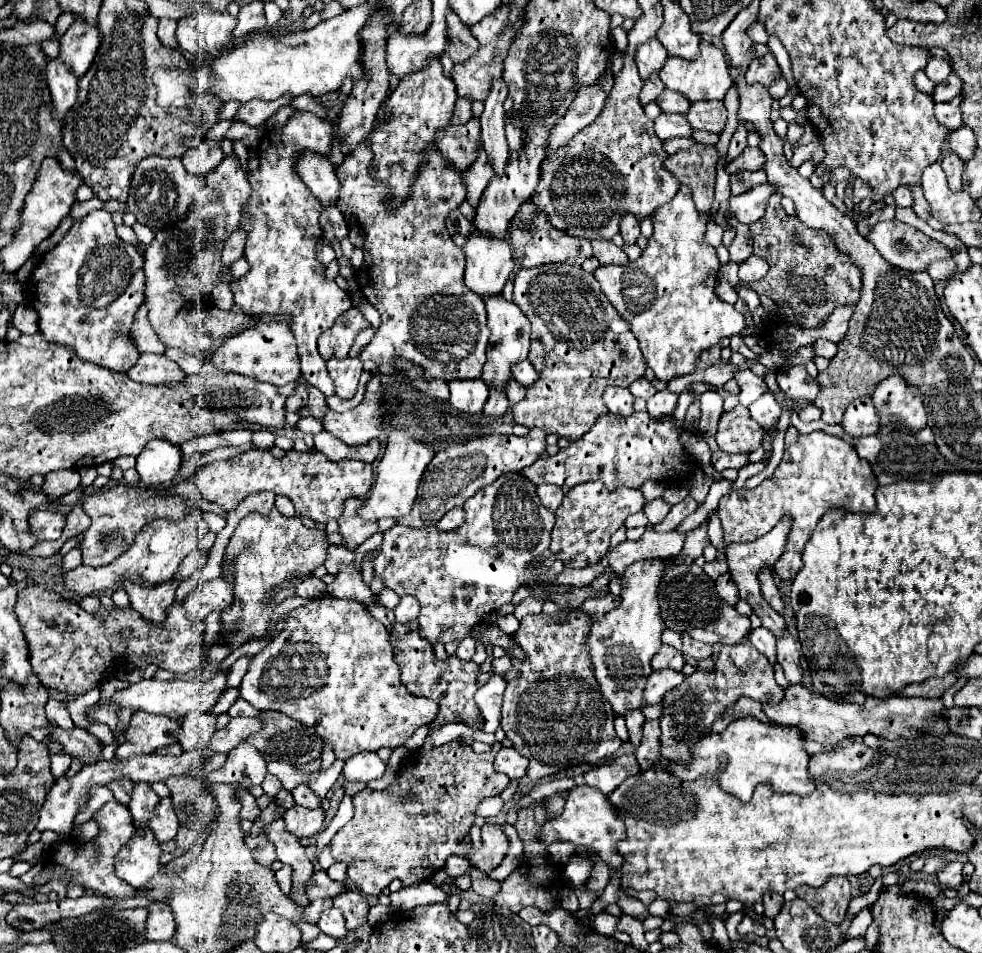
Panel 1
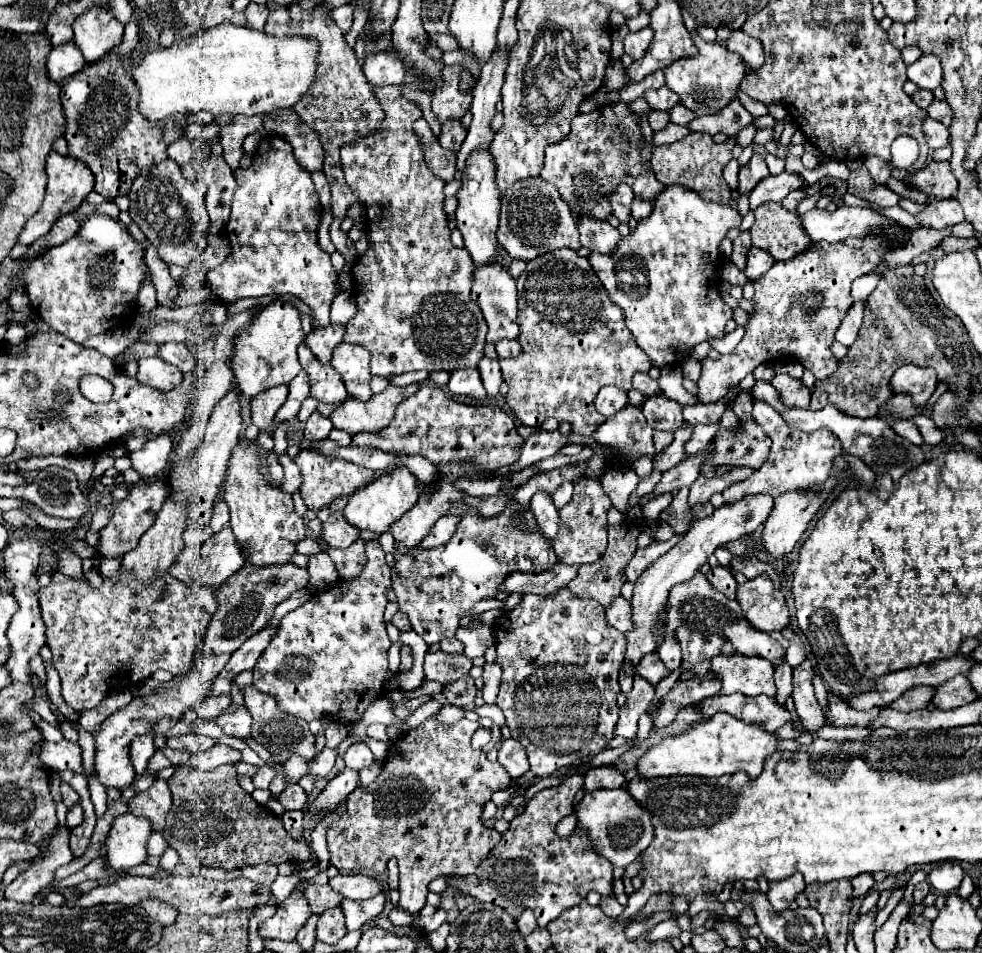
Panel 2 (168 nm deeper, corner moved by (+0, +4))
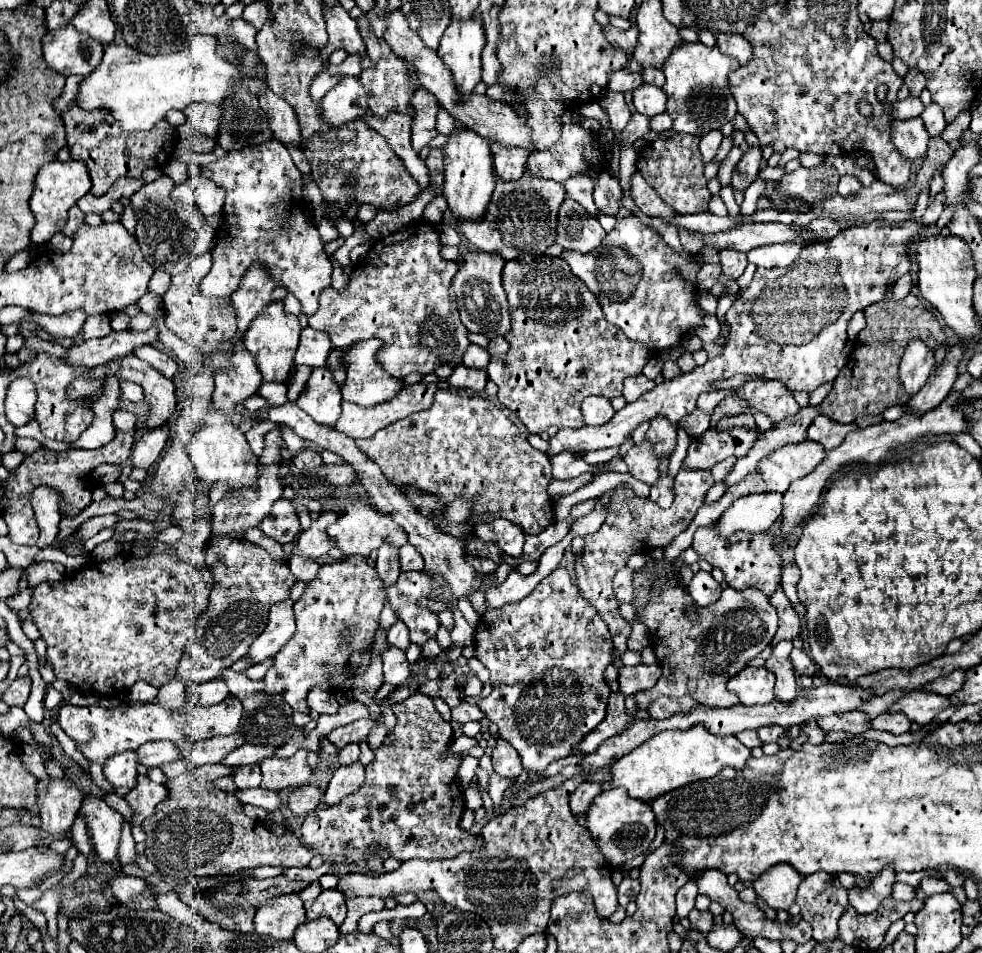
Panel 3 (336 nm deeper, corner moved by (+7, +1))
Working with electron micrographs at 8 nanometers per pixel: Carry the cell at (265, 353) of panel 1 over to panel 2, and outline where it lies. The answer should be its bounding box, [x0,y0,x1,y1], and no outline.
[232,300,304,398]

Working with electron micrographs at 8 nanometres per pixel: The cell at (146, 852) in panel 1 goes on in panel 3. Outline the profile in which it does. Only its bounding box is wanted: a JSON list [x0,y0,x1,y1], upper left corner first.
[79,795,125,863]

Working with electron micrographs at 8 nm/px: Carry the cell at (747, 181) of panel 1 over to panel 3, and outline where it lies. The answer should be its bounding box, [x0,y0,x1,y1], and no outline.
[731,147,761,191]

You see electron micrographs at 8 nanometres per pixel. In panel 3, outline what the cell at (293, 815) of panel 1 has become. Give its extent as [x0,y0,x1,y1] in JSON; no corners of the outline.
[325,761,365,807]

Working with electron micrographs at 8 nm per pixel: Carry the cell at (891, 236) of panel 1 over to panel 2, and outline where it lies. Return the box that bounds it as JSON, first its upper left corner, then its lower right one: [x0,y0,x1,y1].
[802,206,886,242]

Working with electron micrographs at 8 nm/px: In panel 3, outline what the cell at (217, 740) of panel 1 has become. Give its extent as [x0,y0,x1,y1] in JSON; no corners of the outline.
[137,741,181,767]

